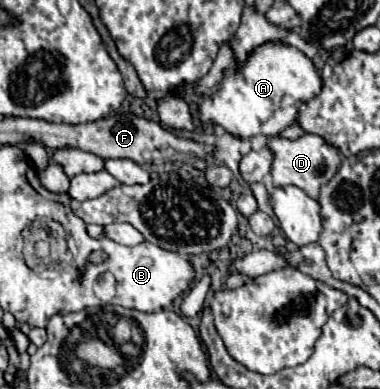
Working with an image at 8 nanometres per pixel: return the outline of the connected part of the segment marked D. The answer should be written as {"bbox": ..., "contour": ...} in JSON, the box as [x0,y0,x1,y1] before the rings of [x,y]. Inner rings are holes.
{"bbox":[269,133,341,199],"contour":[[[305,133],[299,139],[283,139],[283,137],[275,137],[269,141],[269,149],[273,151],[275,159],[273,159],[273,167],[271,167],[271,175],[273,175],[273,187],[281,187],[281,185],[295,185],[299,189],[303,189],[309,197],[317,199],[319,197],[319,189],[321,185],[325,185],[341,167],[341,153],[337,147],[329,145],[325,139],[317,137],[317,135],[309,135]]]}

